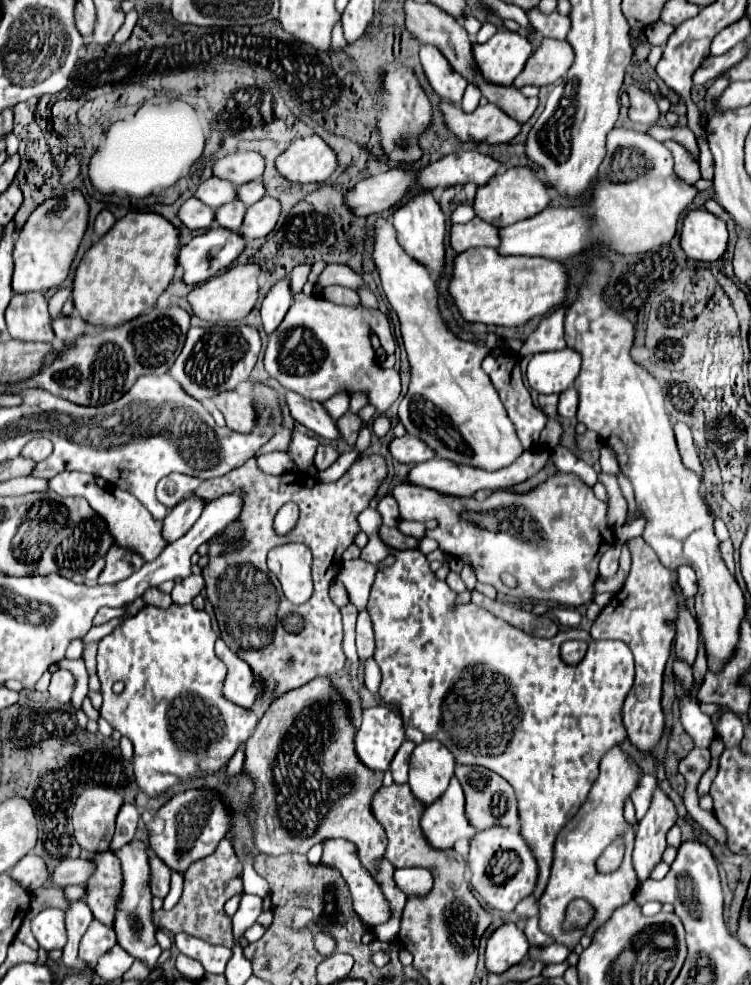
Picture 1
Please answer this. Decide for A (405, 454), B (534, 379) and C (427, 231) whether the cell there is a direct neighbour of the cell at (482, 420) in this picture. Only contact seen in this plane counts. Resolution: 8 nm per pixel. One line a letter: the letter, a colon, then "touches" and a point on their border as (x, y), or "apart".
A: touches (425, 442)
B: apart
C: touches (407, 251)

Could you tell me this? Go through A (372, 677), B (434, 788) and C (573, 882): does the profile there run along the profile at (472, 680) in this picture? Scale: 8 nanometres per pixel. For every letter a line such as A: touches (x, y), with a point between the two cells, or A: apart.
A: touches (380, 673)
B: touches (442, 745)
C: touches (573, 817)

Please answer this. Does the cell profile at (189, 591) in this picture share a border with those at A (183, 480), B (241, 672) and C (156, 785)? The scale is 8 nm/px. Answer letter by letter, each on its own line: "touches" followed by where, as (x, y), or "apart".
A: apart
B: apart
C: touches (181, 604)

